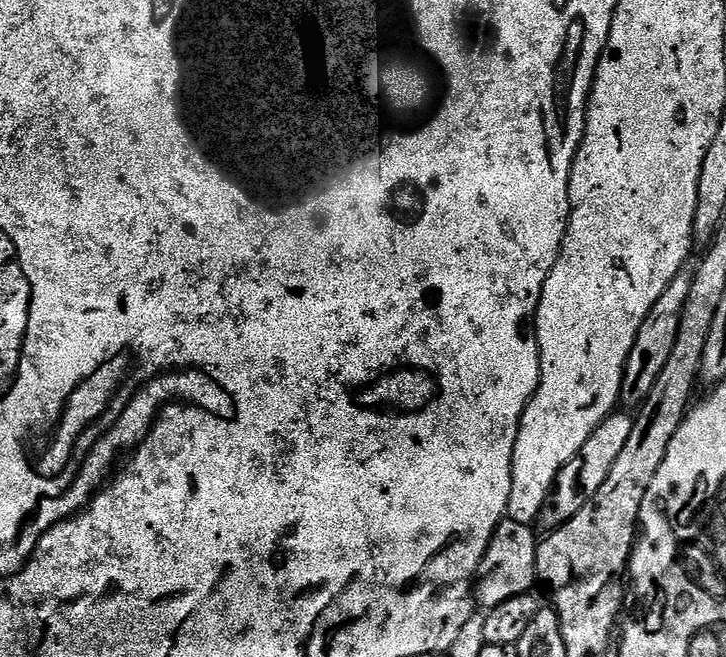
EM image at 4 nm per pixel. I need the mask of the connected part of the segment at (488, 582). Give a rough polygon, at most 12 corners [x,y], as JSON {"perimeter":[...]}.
{"perimeter":[[501,520],[474,581],[493,608],[537,587],[538,536]]}

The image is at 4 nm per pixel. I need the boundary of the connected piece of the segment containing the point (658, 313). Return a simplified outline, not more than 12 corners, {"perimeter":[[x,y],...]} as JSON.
{"perimeter":[[697,261],[662,290],[630,346],[619,403],[636,410],[666,367]]}

